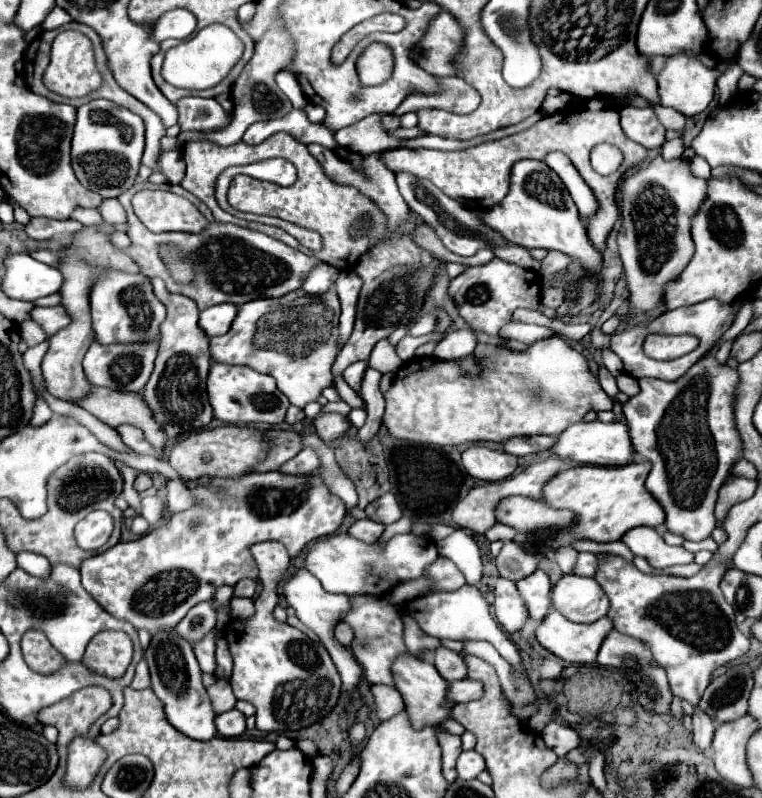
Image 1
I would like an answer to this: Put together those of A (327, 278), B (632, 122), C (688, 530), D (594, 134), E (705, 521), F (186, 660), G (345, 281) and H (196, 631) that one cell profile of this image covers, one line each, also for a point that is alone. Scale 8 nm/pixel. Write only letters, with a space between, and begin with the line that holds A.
A
B
C E
D
F
G
H

